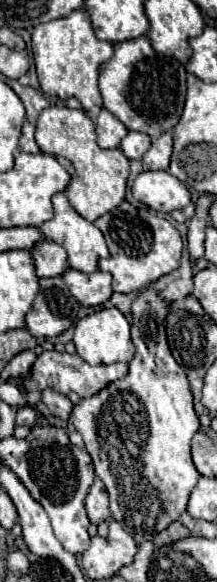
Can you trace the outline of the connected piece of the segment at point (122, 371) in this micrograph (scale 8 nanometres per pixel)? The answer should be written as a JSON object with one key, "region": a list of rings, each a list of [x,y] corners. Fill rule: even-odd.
{"region":[[[44,350],[34,366],[32,372],[24,378],[24,386],[26,390],[44,390],[44,388],[54,388],[56,392],[68,394],[68,392],[76,392],[80,398],[88,398],[98,394],[102,388],[106,388],[110,382],[120,380],[128,374],[128,366],[126,364],[102,364],[102,366],[90,366],[88,362],[84,362],[78,354],[68,354],[68,352],[56,352],[56,350]]]}

